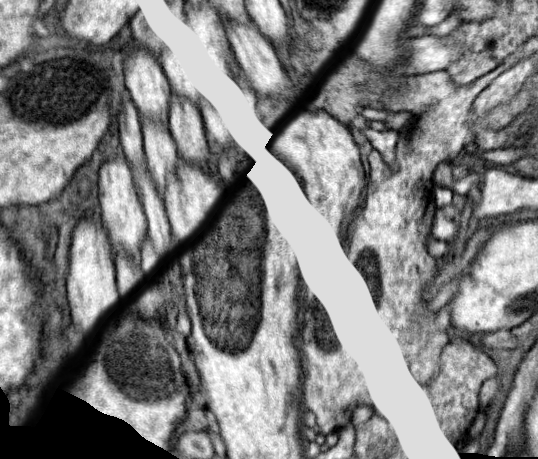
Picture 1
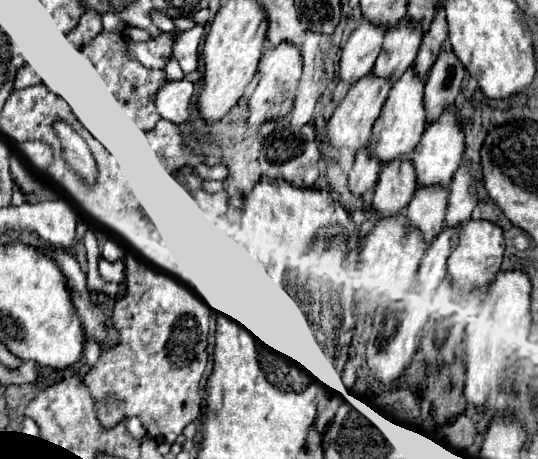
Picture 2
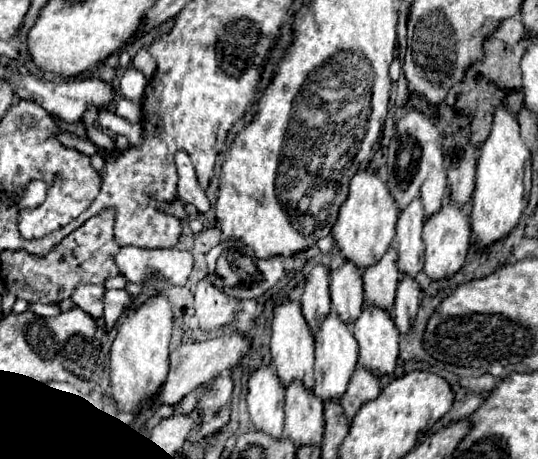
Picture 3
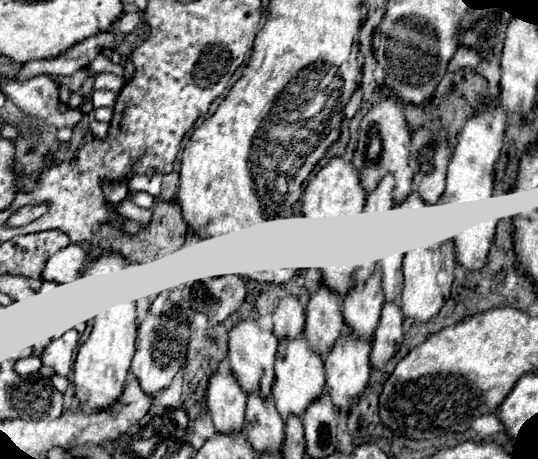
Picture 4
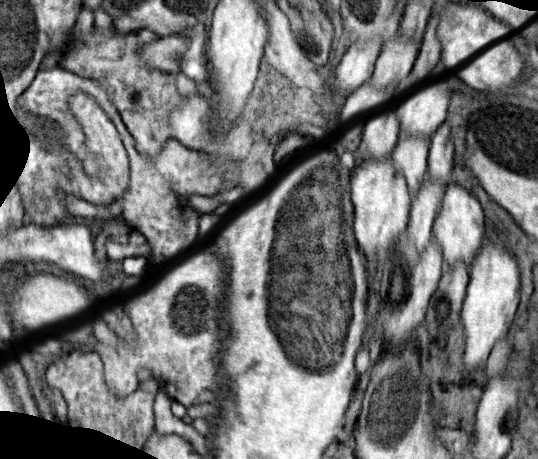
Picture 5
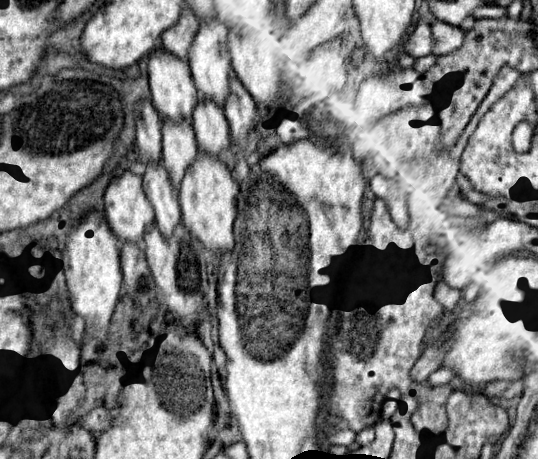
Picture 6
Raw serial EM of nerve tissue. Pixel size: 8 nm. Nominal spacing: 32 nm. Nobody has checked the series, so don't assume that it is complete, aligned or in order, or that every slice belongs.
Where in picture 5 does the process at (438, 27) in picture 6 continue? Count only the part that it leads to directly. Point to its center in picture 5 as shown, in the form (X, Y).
(163, 54)

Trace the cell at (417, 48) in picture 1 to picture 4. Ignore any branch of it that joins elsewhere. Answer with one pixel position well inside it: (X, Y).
(63, 266)

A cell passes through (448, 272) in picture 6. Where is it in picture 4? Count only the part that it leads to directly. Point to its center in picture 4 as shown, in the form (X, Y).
(106, 80)

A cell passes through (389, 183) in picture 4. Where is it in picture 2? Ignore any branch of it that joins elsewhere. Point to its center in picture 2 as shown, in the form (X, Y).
(431, 272)

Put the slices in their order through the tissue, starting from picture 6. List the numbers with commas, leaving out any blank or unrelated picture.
6, 3, 5, 1, 2, 4

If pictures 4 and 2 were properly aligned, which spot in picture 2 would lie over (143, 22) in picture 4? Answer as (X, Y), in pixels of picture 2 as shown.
(100, 351)

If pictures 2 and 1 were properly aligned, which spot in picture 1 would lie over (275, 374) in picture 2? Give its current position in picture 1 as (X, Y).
(240, 335)

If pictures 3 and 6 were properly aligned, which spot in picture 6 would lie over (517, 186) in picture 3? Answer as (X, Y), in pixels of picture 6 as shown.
(78, 275)

